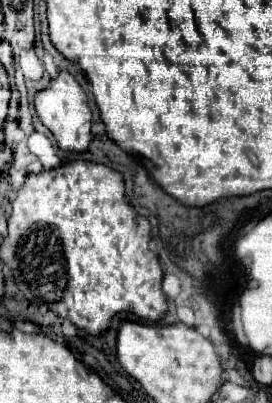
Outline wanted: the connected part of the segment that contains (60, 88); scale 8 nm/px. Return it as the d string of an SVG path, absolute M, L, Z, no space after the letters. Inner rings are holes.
M61 71L57 79L51 79L49 87L35 97L35 109L41 119L41 123L55 135L55 141L59 149L63 151L75 151L85 153L91 143L91 109L85 91L79 87L79 83L67 73Z

